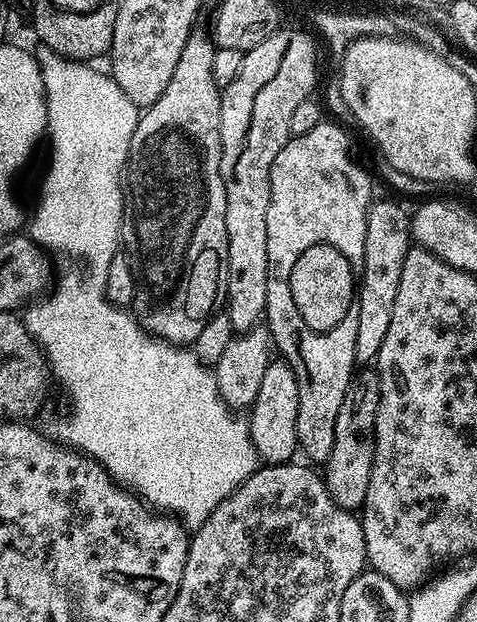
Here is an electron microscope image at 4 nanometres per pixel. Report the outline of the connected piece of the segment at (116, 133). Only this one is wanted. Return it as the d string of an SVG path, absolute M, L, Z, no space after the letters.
M38 44L35 49L35 56L45 84L45 102L47 103L47 145L49 141L49 166L45 169L45 178L41 181L41 194L37 197L37 206L33 209L33 214L27 217L27 236L35 244L50 254L58 253L61 257L73 257L74 265L65 267L61 271L61 279L56 280L55 288L48 295L42 296L36 303L30 304L24 310L23 320L25 329L29 336L37 342L37 346L45 355L45 360L49 366L49 371L54 382L61 384L63 392L69 396L69 401L73 404L73 414L58 427L56 436L64 444L80 449L82 453L92 457L94 461L100 463L105 472L120 483L124 488L135 491L137 496L146 505L157 511L164 511L172 515L185 526L186 530L196 531L211 515L213 511L225 499L231 496L236 489L244 483L250 475L259 467L259 458L255 451L255 443L249 434L249 422L240 412L230 409L229 404L219 395L217 378L214 370L208 365L202 365L196 353L189 347L178 347L169 341L161 341L153 337L146 329L141 328L137 318L133 316L128 308L120 305L113 305L105 297L105 284L107 283L107 267L111 267L111 259L115 252L117 242L121 240L121 220L125 210L125 195L123 192L123 174L125 162L129 160L129 148L131 147L131 135L137 126L139 110L127 95L115 83L108 72L100 73L89 63L71 61L67 57L61 57L51 47Z

